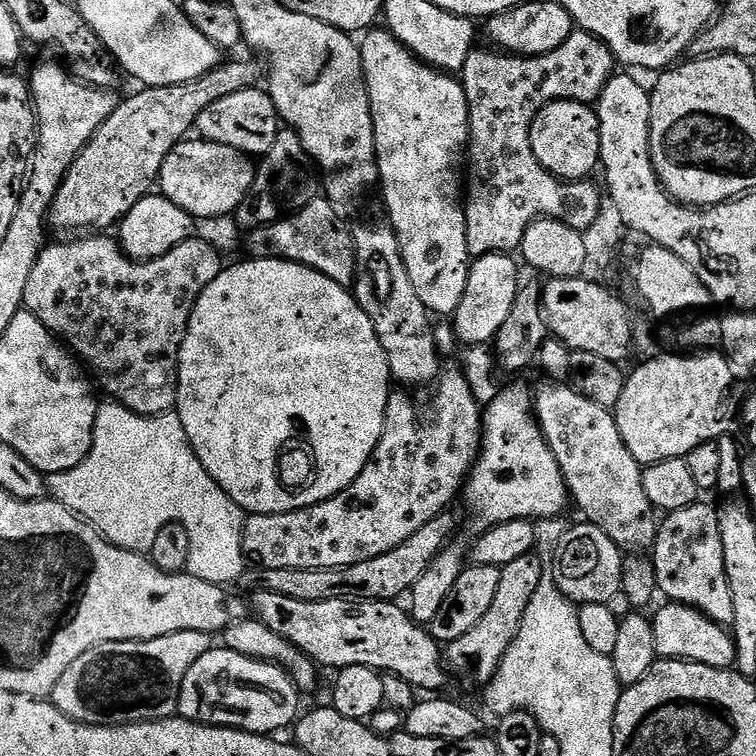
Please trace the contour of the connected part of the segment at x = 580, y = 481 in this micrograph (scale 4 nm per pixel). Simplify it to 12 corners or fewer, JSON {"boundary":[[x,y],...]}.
{"boundary":[[553,382],[536,422],[569,497],[621,550],[658,527],[615,415]]}

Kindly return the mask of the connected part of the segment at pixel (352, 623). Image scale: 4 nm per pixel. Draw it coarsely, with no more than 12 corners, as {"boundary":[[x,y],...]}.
{"boundary":[[259,590],[255,619],[317,666],[370,666],[417,690],[441,645],[399,603]]}

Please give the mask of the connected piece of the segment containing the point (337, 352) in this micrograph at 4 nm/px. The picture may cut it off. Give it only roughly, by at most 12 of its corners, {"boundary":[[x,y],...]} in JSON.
{"boundary":[[225,267],[176,413],[245,513],[362,474],[390,381],[345,285]]}

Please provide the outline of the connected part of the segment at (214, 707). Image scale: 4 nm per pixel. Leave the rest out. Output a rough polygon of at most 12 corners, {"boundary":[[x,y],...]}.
{"boundary":[[213,646],[186,670],[178,712],[276,734],[301,693],[280,665]]}

